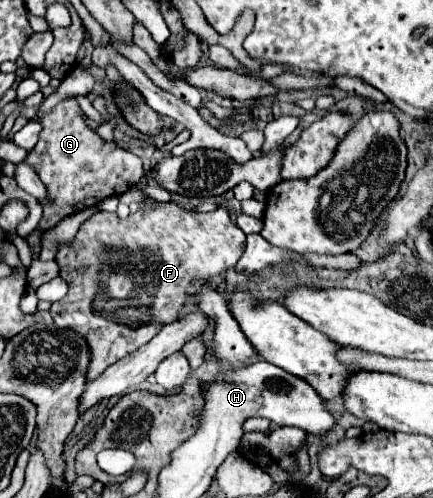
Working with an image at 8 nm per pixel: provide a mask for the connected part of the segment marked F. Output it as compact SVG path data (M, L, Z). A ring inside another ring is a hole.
M166 201L156 203L152 209L140 209L126 219L106 211L92 215L80 227L72 243L62 243L56 249L56 263L60 267L60 277L68 283L68 295L50 307L50 315L58 327L70 327L90 343L92 363L88 367L88 383L100 377L102 371L118 359L148 343L164 323L176 321L180 307L184 307L188 299L186 287L190 281L196 277L210 281L214 275L234 267L244 247L244 231L222 207L212 213L194 213L178 203Z

